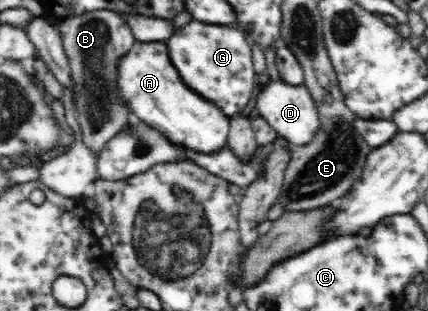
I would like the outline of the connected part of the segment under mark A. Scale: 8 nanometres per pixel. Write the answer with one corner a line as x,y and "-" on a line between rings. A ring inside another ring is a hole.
135,41
131,50
120,58
116,68
116,87
131,114
136,114
145,124
156,128
175,144
189,148
190,151
202,154
221,152
228,146
227,137
230,129
230,119
223,114
216,104
193,92
181,78
173,66
169,51
164,41
141,42

